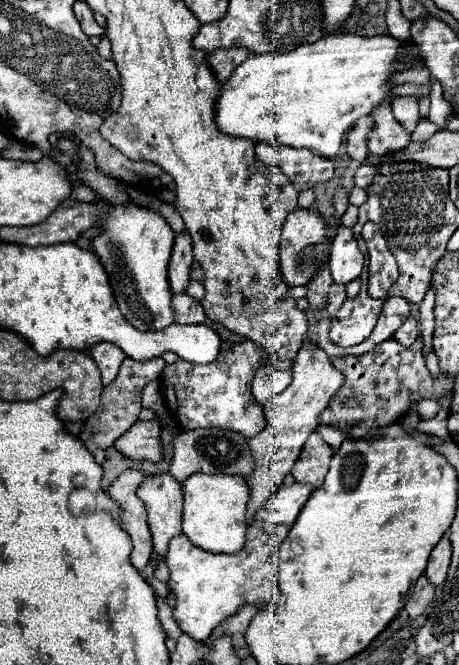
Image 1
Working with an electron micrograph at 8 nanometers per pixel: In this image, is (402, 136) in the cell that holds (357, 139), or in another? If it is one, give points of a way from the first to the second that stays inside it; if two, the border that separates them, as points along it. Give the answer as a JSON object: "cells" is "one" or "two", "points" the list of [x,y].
{"cells":"two","points":[[367,161],[369,152],[369,135],[371,134],[373,127],[375,127],[375,123],[373,123],[373,118],[371,116]]}

